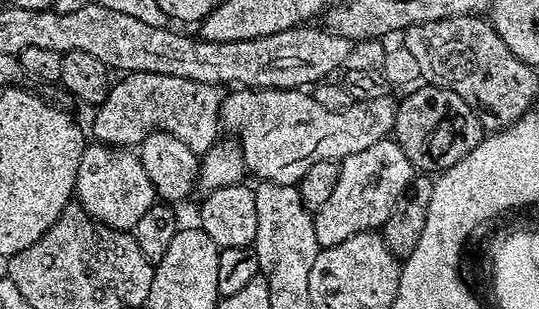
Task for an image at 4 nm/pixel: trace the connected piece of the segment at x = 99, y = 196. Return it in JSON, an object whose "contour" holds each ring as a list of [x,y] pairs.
{"contour":[[[92,142],[87,145],[82,154],[82,162],[78,162],[78,178],[76,179],[76,191],[74,193],[75,199],[78,201],[81,208],[85,208],[94,219],[98,222],[102,222],[106,226],[111,228],[118,228],[121,230],[135,229],[136,223],[142,218],[142,214],[146,214],[146,210],[150,210],[152,204],[157,203],[158,197],[154,186],[150,180],[150,174],[146,174],[146,170],[142,166],[139,155],[135,151],[125,150],[123,148],[113,148],[111,144],[102,144],[99,142]]]}

